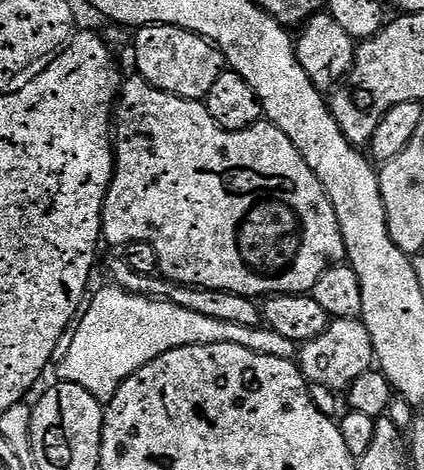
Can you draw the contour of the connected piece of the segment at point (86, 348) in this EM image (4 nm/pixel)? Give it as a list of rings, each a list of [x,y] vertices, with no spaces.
[[[106,285],[101,287],[97,292],[92,292],[91,298],[88,300],[87,306],[80,312],[79,318],[76,320],[75,326],[72,328],[73,336],[71,337],[71,346],[67,349],[67,357],[63,357],[63,361],[59,365],[60,382],[74,383],[83,389],[87,389],[87,393],[91,393],[91,397],[95,397],[101,404],[107,405],[115,397],[115,393],[123,385],[125,379],[130,379],[139,369],[143,369],[143,365],[147,365],[151,361],[155,361],[163,353],[171,353],[171,349],[179,349],[180,347],[194,347],[202,343],[203,345],[211,345],[212,343],[234,343],[235,345],[243,345],[247,349],[251,349],[255,353],[263,353],[271,357],[279,357],[280,359],[296,360],[299,355],[298,344],[287,341],[287,337],[279,337],[279,333],[270,331],[268,327],[262,325],[259,327],[248,327],[247,325],[231,325],[231,321],[215,321],[215,317],[203,317],[203,313],[195,313],[192,309],[187,309],[183,305],[175,305],[167,299],[159,299],[148,295],[135,295],[131,291],[124,291],[121,287]]]

